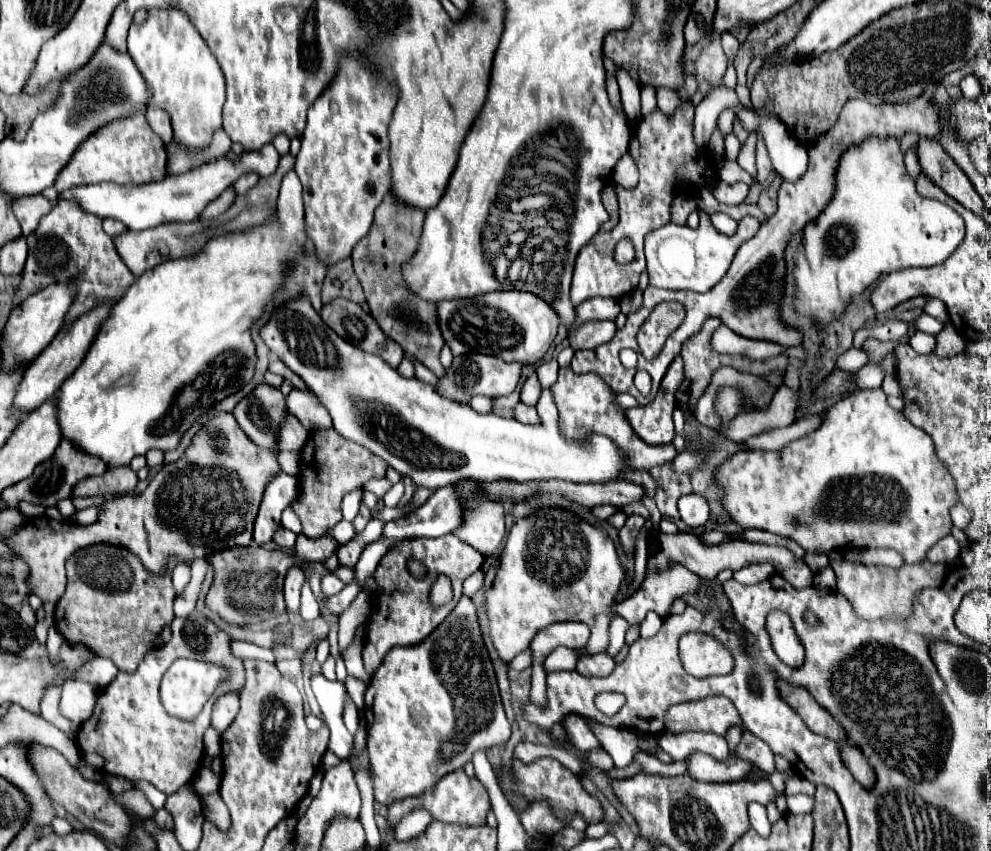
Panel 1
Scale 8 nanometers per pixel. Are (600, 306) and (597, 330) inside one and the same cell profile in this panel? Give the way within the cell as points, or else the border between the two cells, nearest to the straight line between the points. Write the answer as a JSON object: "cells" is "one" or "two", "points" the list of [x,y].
{"cells":"two","points":[[568,330],[577,328],[579,325],[594,320],[614,321]]}

